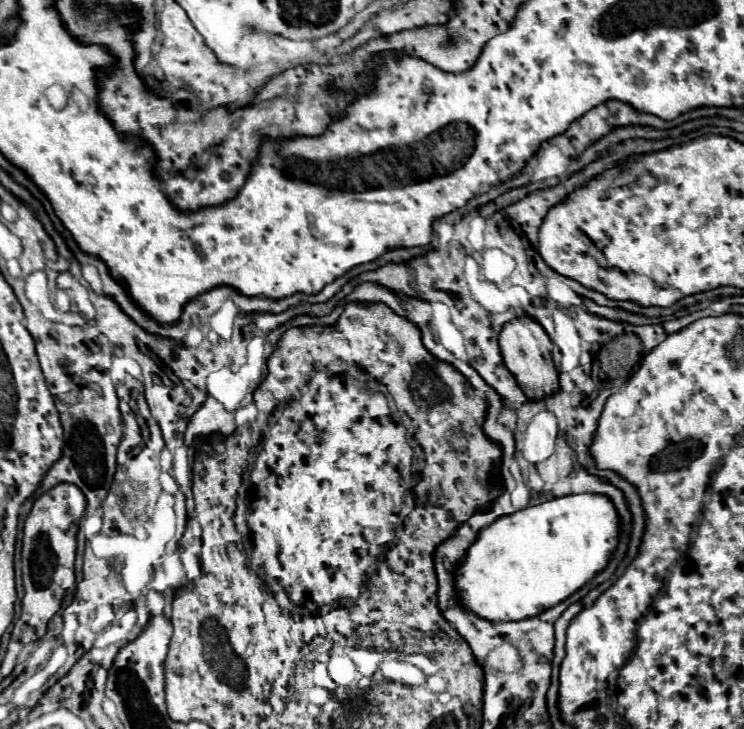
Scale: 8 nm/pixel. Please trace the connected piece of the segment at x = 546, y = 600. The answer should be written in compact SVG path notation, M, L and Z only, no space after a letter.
M578 493L578 495L564 495L564 497L556 497L556 499L550 499L546 503L540 503L540 505L534 505L534 507L526 507L522 511L516 511L512 515L504 515L500 517L498 521L494 521L492 525L488 525L486 529L482 529L482 533L478 535L476 543L468 549L464 561L458 565L456 569L456 587L458 587L458 593L460 593L460 599L462 599L462 605L468 609L468 611L474 611L478 617L484 617L488 621L520 621L520 619L528 619L528 617L534 617L558 603L562 603L564 599L568 599L574 591L578 591L582 585L586 585L596 573L600 573L602 569L606 569L608 561L610 561L610 555L612 551L618 547L618 535L620 535L620 517L618 517L618 511L614 507L614 503L610 501L610 497L606 495L600 495L600 493Z

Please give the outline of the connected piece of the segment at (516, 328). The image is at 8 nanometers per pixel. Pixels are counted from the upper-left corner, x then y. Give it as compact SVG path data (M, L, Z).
M524 315L508 321L498 335L498 343L508 371L516 377L530 399L542 399L558 391L558 371L552 363L552 341L536 319Z

